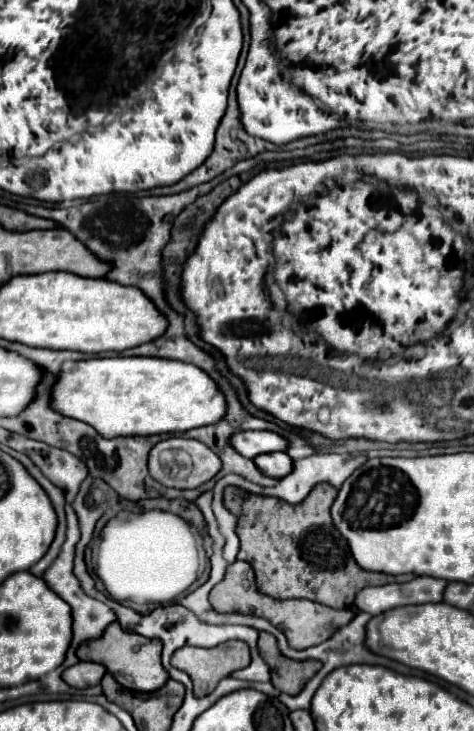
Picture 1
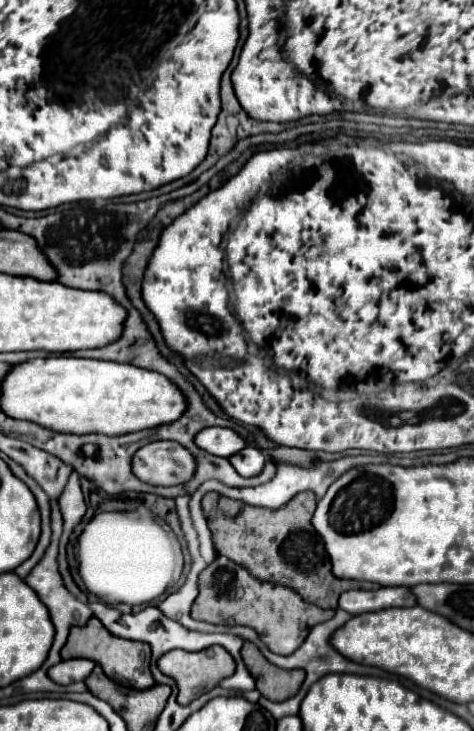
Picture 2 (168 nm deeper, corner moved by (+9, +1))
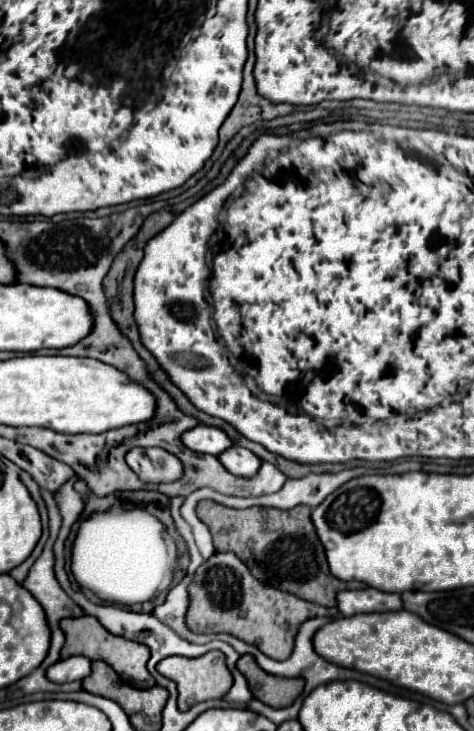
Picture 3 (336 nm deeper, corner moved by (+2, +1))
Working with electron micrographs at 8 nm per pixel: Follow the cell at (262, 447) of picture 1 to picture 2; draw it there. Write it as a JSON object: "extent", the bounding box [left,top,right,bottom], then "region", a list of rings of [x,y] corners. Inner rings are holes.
{"extent":[195,427,245,457],"region":[[[225,427],[201,429],[195,435],[195,441],[197,441],[197,447],[217,457],[231,457],[245,447],[245,441],[233,429],[225,429]]]}

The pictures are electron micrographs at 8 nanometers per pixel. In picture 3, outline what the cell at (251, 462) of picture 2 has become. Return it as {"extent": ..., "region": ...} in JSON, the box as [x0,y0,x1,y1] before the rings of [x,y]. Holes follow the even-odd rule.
{"extent":[218,445,262,477],"region":[[[234,445],[228,451],[220,453],[218,459],[220,459],[220,463],[224,463],[224,467],[230,473],[240,475],[240,477],[254,477],[256,471],[262,465],[262,461],[252,451],[244,449],[244,447],[238,447],[238,445]]]}

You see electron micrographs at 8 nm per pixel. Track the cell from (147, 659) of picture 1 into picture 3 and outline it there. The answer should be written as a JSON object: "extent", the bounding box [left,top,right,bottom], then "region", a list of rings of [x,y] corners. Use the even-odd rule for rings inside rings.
{"extent":[60,615,156,689],"region":[[[84,615],[84,617],[76,617],[76,619],[64,619],[64,623],[60,623],[62,631],[66,633],[66,645],[62,649],[62,659],[68,659],[72,655],[84,655],[92,661],[104,661],[108,663],[120,677],[124,679],[130,679],[136,687],[140,689],[150,689],[156,685],[154,677],[148,673],[146,669],[146,663],[150,659],[150,649],[142,643],[136,643],[136,641],[128,641],[124,637],[116,637],[112,633],[108,633],[100,621],[96,617],[90,617],[90,615]]]}

